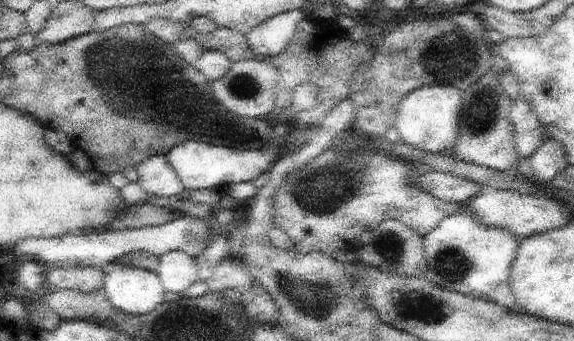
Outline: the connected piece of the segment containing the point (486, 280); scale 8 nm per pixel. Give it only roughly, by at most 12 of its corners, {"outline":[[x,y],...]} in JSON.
{"outline":[[462,208],[423,239],[424,278],[525,312],[520,244]]}

